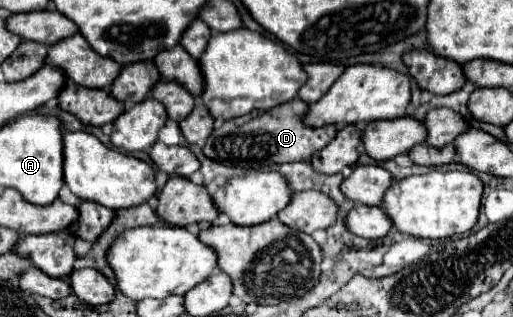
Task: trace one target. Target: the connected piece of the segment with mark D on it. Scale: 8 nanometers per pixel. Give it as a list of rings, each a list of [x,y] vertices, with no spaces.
[[[296,97],[294,101],[288,101],[286,105],[278,105],[276,109],[258,113],[254,117],[252,113],[248,113],[246,117],[234,117],[230,121],[224,121],[220,129],[212,131],[202,151],[206,157],[214,161],[220,161],[230,167],[242,167],[246,171],[310,159],[318,149],[326,147],[336,137],[336,127],[324,125],[318,129],[310,129],[302,121],[302,117],[306,115],[306,109],[308,109],[308,103]]]

